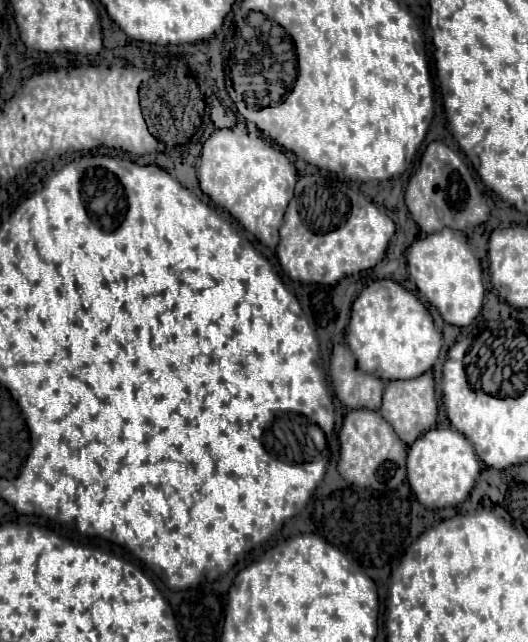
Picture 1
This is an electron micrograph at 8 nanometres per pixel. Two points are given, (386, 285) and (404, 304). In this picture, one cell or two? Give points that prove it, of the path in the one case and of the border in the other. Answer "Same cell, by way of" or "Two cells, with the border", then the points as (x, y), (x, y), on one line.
Same cell, by way of (394, 294)

